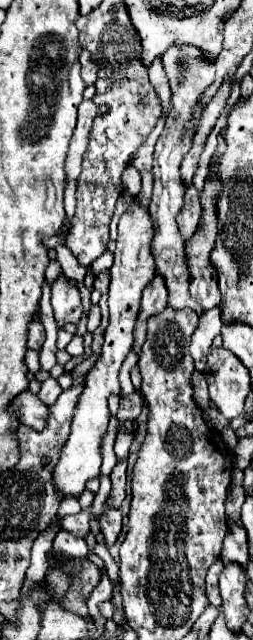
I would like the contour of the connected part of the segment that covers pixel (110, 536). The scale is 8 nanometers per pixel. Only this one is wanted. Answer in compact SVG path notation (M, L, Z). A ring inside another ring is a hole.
M110 508L100 518L100 532L104 536L106 546L112 546L122 530L122 512L116 508Z

